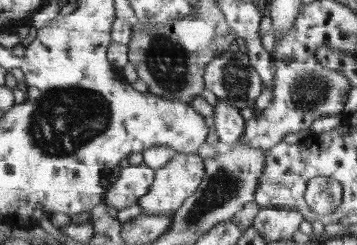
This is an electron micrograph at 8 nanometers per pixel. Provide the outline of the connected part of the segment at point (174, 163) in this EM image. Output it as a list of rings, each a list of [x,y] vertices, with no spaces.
[[[179,153],[155,174],[154,183],[139,202],[142,213],[175,214],[203,184],[205,159],[197,153]]]

